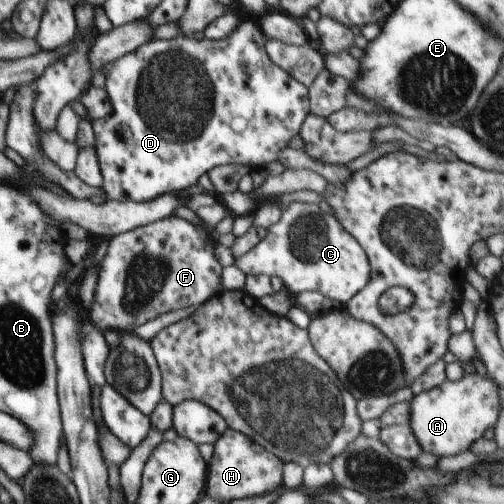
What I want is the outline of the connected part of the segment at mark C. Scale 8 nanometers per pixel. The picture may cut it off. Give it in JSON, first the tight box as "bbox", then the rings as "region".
{"bbox":[235,203,371,308],"region":[[[292,203],[281,211],[280,220],[267,228],[267,235],[246,254],[235,259],[235,264],[246,275],[268,275],[282,278],[284,289],[299,295],[304,291],[318,291],[339,302],[340,308],[358,294],[371,279],[371,264],[362,245],[338,222],[320,209],[319,205]]]}

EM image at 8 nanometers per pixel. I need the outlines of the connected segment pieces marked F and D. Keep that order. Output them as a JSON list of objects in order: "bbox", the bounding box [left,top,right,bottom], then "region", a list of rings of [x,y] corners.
[{"bbox":[90,215,223,334],"region":[[[172,215],[159,221],[115,235],[107,254],[99,264],[99,277],[95,288],[90,318],[103,331],[117,330],[122,334],[134,333],[134,329],[161,314],[180,310],[187,306],[201,306],[223,292],[222,256],[218,256],[218,236],[204,227],[197,227],[186,219]]]},{"bbox":[91,19,310,202],"region":[[[252,19],[244,20],[240,21],[231,34],[222,40],[210,40],[206,37],[196,40],[193,36],[188,35],[178,35],[171,39],[154,39],[108,65],[104,70],[105,87],[113,103],[113,114],[91,123],[97,140],[95,151],[103,174],[101,188],[108,196],[108,200],[130,199],[134,202],[154,200],[166,193],[178,193],[180,190],[190,188],[192,184],[197,183],[202,174],[208,173],[212,168],[221,164],[244,164],[244,166],[248,164],[252,167],[251,170],[254,170],[265,168],[268,162],[277,160],[278,153],[287,146],[290,138],[299,134],[302,123],[310,112],[309,88],[270,60],[265,49],[265,39],[266,36],[261,28],[258,28]]]}]

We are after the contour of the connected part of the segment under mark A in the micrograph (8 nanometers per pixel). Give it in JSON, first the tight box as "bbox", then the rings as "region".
{"bbox":[409,372,501,457],"region":[[[475,372],[464,374],[458,382],[446,379],[440,386],[414,395],[409,402],[409,425],[420,442],[419,447],[438,457],[470,451],[472,443],[484,437],[484,432],[496,424],[501,409],[500,389],[488,374],[483,378]]]}

